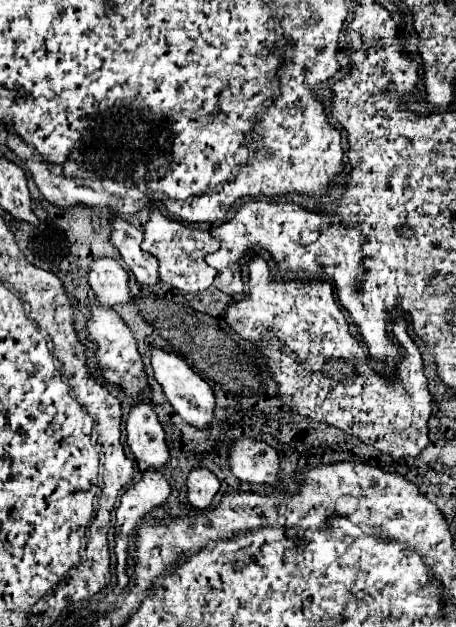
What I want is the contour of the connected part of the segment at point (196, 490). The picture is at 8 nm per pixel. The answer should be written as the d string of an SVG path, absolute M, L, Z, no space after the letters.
M193 470L187 476L187 498L197 510L205 510L211 506L215 494L219 492L221 482L209 470Z

